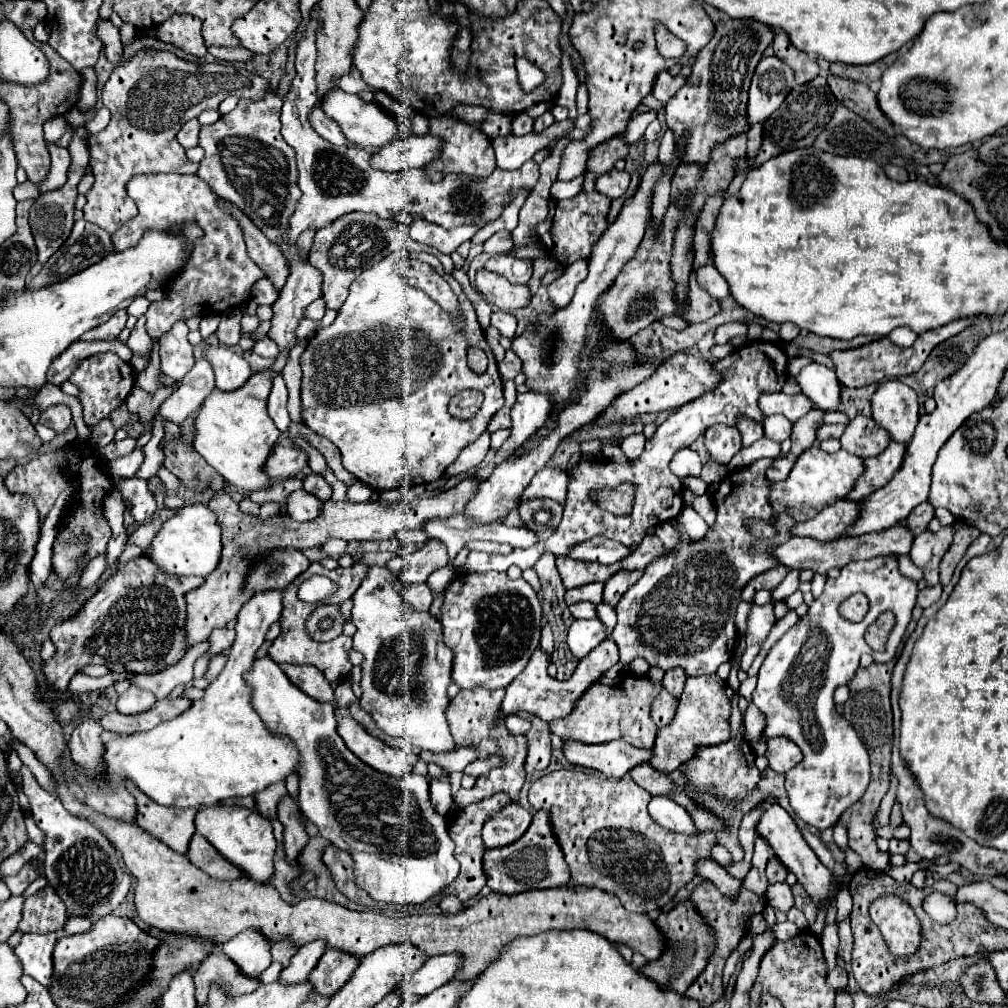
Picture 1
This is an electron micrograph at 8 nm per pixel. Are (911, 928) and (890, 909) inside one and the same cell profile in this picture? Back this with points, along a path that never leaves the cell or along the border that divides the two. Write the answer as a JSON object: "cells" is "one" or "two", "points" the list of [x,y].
{"cells":"one","points":[[898,916]]}

